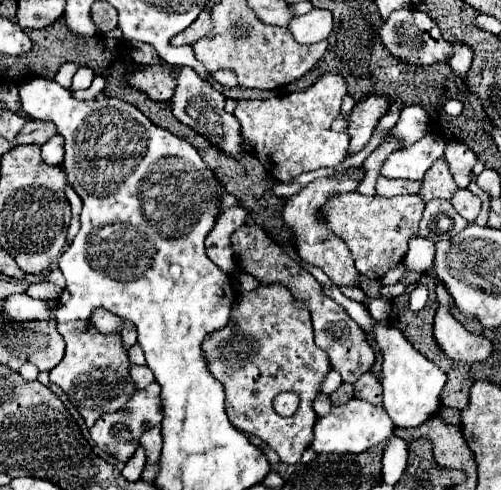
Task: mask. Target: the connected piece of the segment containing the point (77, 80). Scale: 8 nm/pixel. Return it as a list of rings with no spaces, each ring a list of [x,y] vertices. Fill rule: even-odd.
[[[79,67],[77,73],[75,73],[75,77],[73,77],[73,85],[71,85],[71,89],[73,89],[73,91],[75,91],[75,89],[87,89],[87,87],[91,85],[93,77],[94,72],[89,69],[89,67]]]

